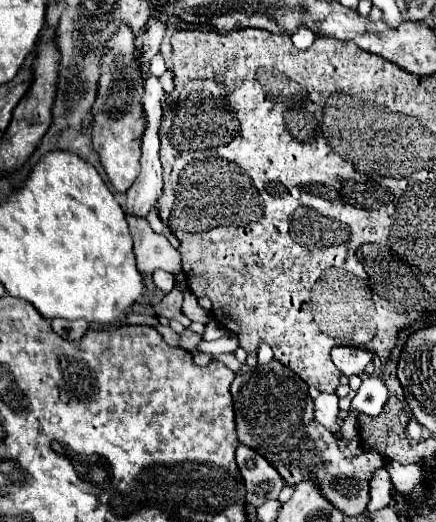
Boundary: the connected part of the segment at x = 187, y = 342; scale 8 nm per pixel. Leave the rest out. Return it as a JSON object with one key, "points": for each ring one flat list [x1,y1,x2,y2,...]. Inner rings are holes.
{"points":[[186,330,186,332,180,336,180,346,192,352,192,350,194,350,194,346,196,346,200,340,202,340,202,336,200,336,200,334,194,334,194,332]]}

